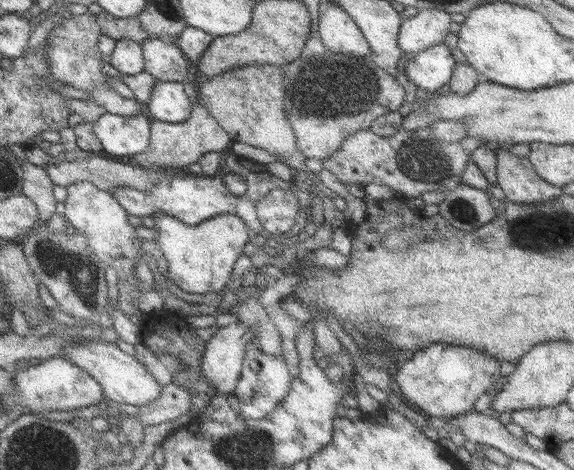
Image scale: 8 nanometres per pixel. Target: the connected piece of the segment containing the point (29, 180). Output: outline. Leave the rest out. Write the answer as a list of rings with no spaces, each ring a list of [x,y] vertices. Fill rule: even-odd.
[[[22,162],[22,168],[24,181],[22,181],[21,193],[34,203],[39,221],[46,223],[56,213],[57,201],[52,194],[55,183],[50,179],[44,167]]]

